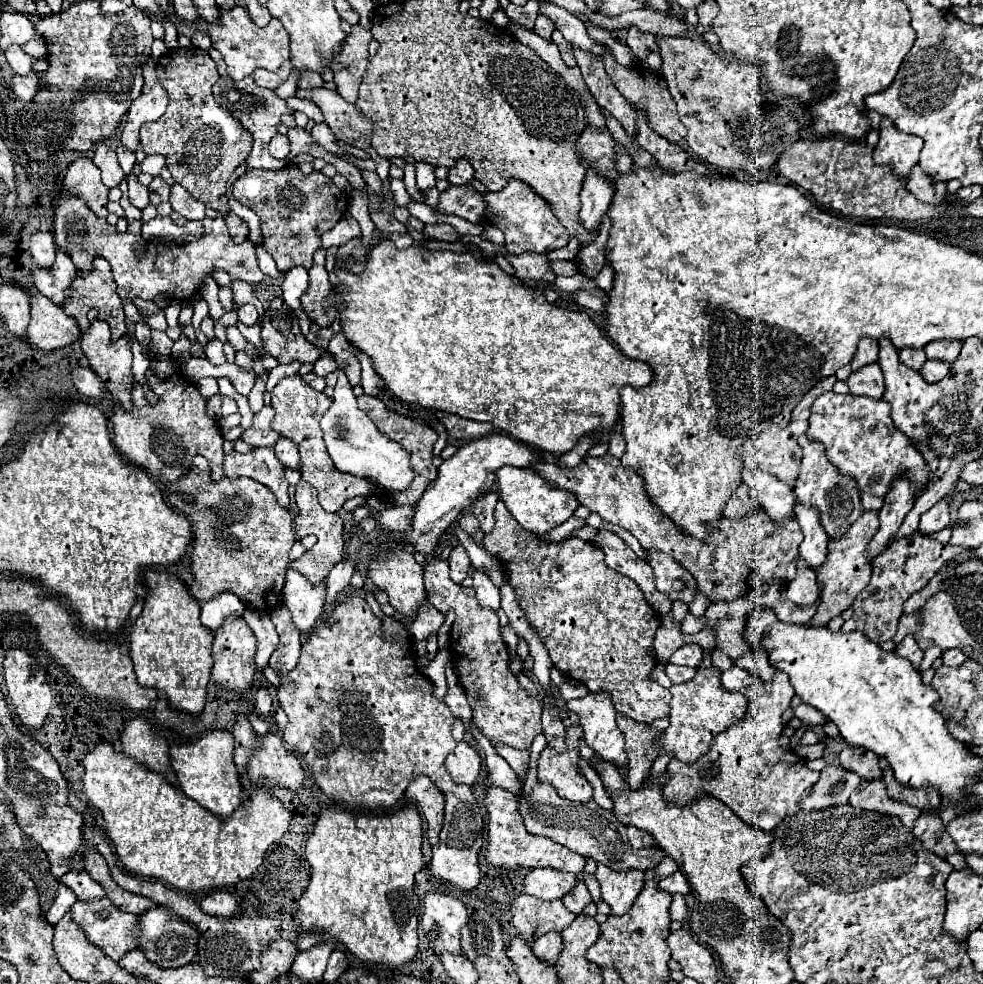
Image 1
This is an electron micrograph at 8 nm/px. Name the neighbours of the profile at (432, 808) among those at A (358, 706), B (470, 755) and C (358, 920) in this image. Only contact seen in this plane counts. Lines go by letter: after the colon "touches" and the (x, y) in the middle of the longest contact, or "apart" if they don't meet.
A: touches (443, 799)
B: apart
C: touches (416, 809)

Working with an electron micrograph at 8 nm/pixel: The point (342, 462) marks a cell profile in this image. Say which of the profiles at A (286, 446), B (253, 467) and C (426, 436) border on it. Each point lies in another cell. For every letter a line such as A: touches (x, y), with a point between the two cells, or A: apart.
A: apart
B: apart
C: touches (392, 440)

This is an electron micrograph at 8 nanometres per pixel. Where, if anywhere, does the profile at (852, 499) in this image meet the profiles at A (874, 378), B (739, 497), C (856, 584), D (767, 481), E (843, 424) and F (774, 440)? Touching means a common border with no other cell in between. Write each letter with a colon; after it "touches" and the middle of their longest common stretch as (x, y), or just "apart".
A: apart
B: apart
C: touches (848, 527)
D: touches (794, 494)
E: touches (832, 463)
F: touches (801, 458)

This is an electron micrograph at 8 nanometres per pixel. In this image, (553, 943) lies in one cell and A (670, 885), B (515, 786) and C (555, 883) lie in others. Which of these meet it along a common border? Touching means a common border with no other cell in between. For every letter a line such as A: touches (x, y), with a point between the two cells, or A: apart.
A: apart
B: apart
C: apart

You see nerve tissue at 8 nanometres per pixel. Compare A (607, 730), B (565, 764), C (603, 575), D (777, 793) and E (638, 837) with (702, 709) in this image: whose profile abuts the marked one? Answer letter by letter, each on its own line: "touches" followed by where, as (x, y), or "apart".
A: apart
B: apart
C: touches (670, 701)
D: touches (730, 727)
E: apart

